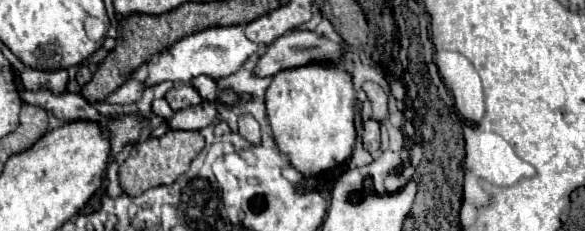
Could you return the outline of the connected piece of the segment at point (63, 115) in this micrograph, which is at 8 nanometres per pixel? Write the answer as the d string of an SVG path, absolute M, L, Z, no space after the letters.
M39 90L39 92L21 92L23 102L31 106L39 106L47 112L53 112L59 120L63 122L73 122L73 120L99 120L99 112L81 96L81 94L53 94L49 90Z

